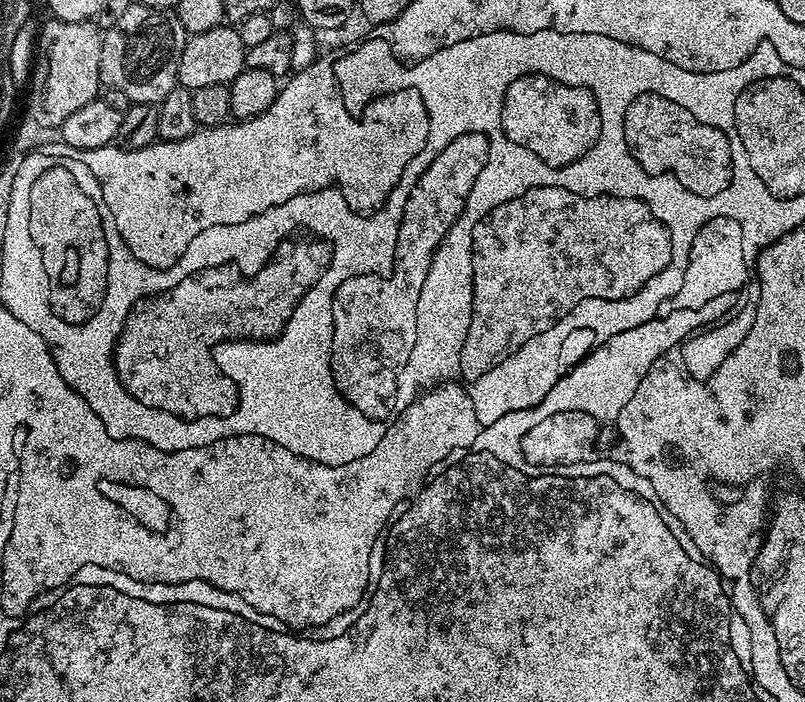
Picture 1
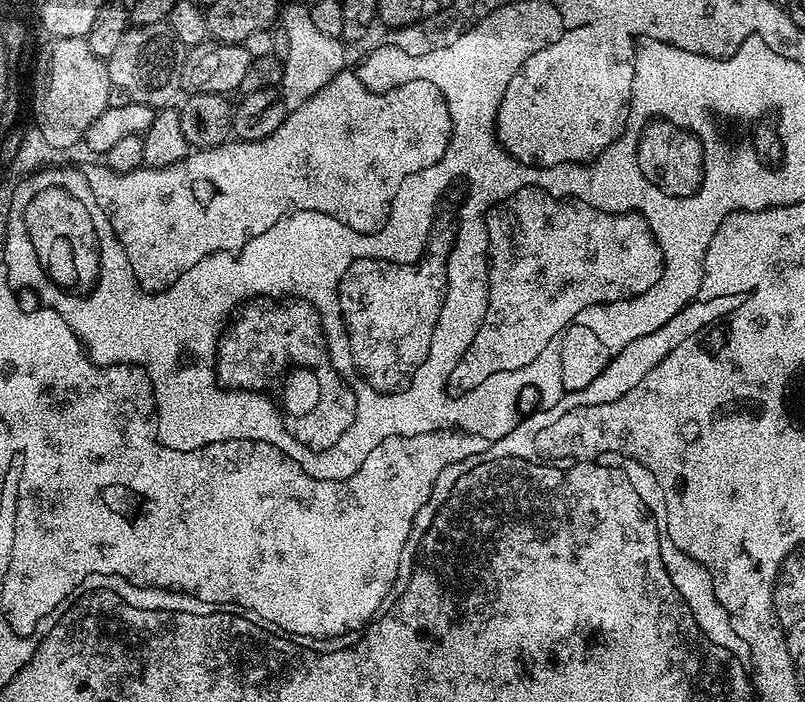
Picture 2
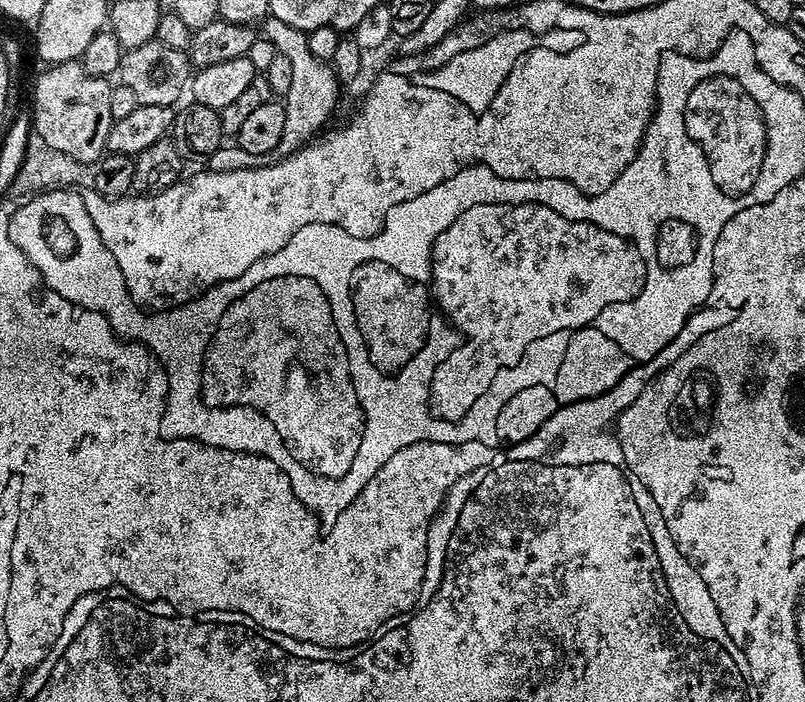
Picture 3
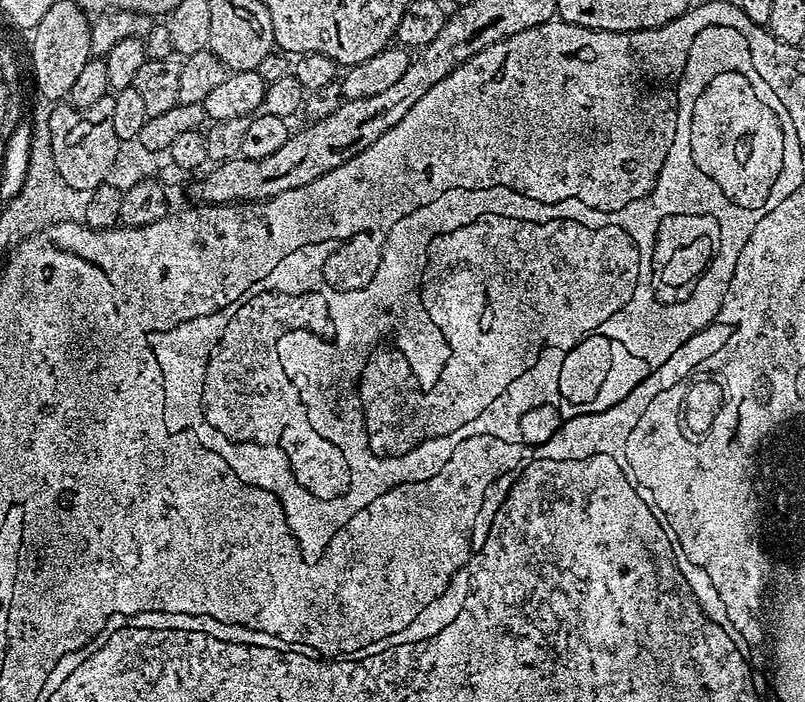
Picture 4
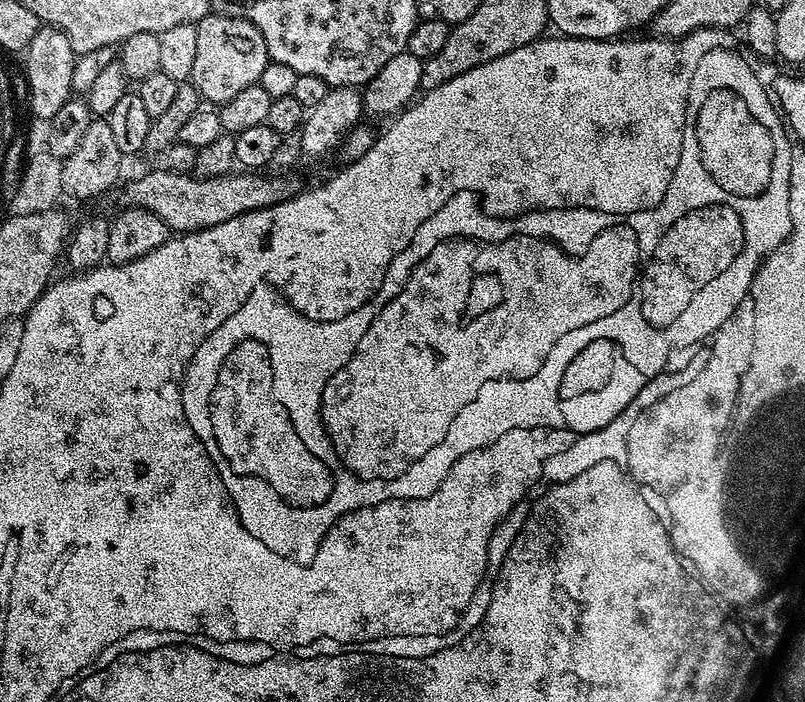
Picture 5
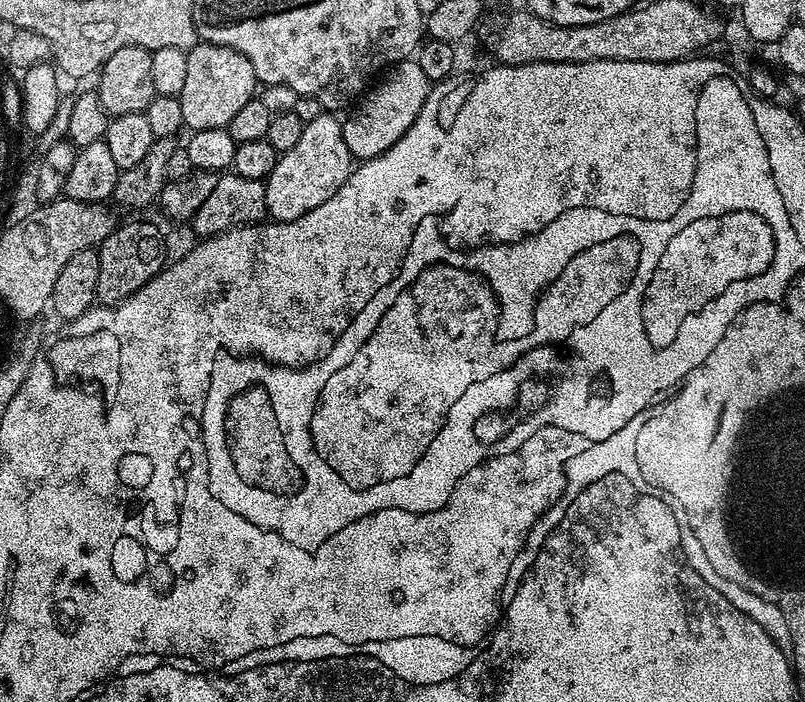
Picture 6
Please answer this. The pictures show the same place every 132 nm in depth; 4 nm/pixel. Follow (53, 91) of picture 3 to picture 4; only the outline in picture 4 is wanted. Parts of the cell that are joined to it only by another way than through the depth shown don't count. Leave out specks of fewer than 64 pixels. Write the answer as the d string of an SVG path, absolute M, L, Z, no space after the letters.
M104 95L90 106L75 107L64 102L61 109L52 116L52 136L55 145L55 154L60 172L64 173L65 180L75 184L77 188L98 187L105 183L117 155L120 140L114 134L114 102L111 95Z

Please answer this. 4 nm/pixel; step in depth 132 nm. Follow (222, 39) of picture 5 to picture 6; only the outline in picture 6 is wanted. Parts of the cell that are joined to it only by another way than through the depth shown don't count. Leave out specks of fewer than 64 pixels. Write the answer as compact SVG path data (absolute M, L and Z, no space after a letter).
M197 42L187 49L186 52L186 76L182 82L182 90L178 94L180 102L180 119L185 125L189 124L189 129L197 128L227 128L230 118L234 118L234 114L238 112L246 104L250 102L258 92L258 81L254 74L254 66L250 66L250 58L246 58L246 54L242 54L238 49L230 46L222 46L221 44L210 44L207 42Z

